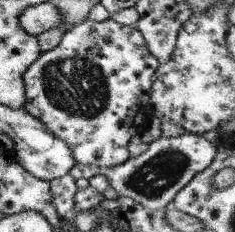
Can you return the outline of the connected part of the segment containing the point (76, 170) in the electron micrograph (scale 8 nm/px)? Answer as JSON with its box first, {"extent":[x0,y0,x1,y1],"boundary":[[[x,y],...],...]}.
{"extent":[70,133,217,210],"boundary":[[[186,133],[182,136],[160,136],[156,140],[149,139],[149,148],[137,158],[129,158],[120,166],[109,169],[96,168],[95,166],[75,164],[71,168],[70,176],[75,181],[83,176],[104,175],[111,184],[111,188],[117,193],[117,197],[131,198],[148,210],[163,210],[175,199],[175,196],[197,174],[211,165],[217,155],[217,145],[208,142],[201,135]]]}

